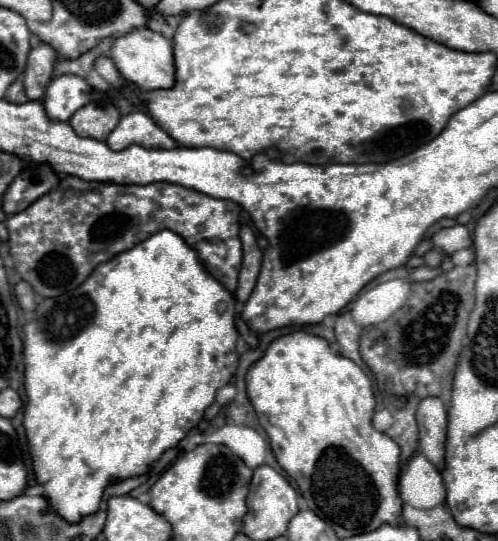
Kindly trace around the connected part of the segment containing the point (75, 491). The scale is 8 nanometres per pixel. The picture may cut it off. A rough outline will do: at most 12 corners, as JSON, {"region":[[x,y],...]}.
{"region":[[168,229],[40,299],[24,431],[98,513],[200,423],[236,299]]}

